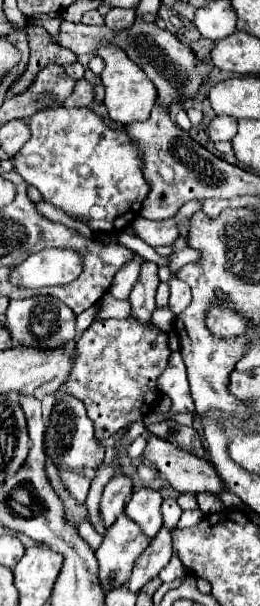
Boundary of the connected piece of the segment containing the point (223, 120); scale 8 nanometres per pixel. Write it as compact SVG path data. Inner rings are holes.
M217 115L209 123L209 137L211 141L231 141L237 133L237 119L229 115Z

